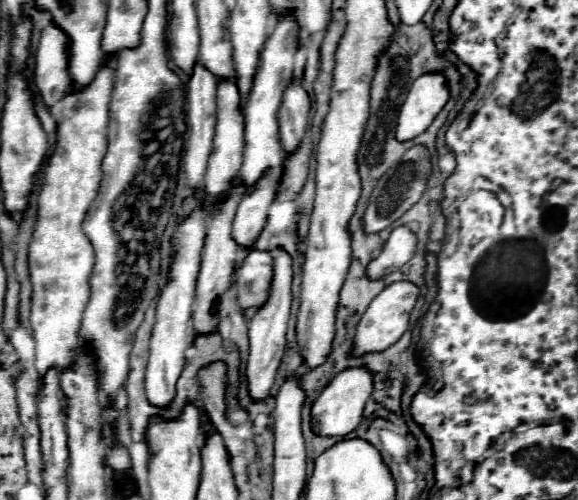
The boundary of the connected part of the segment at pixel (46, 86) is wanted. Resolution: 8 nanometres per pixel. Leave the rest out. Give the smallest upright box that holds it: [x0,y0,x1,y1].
[33,22,71,108]

